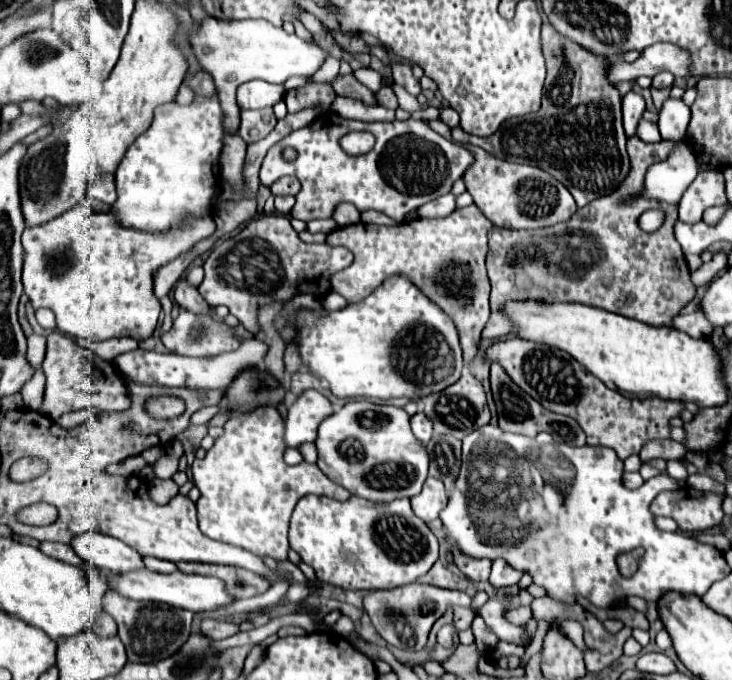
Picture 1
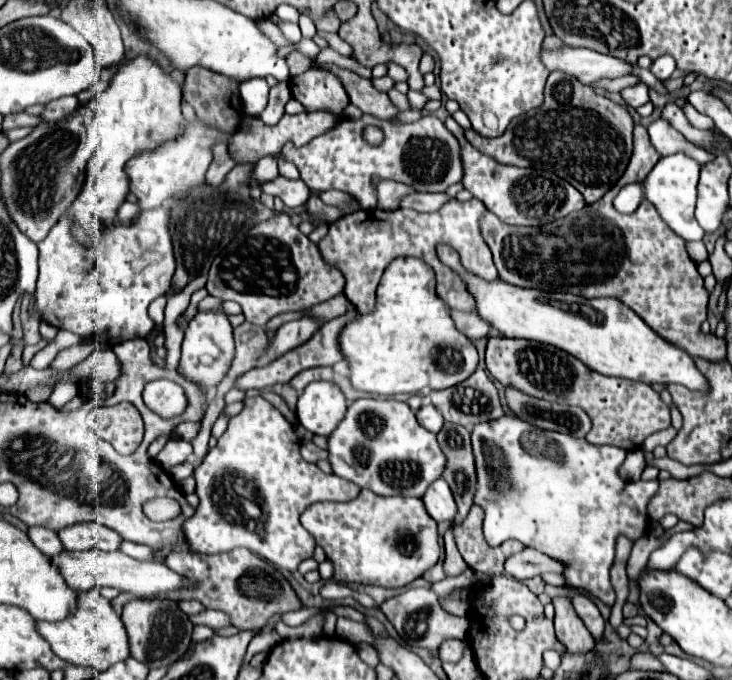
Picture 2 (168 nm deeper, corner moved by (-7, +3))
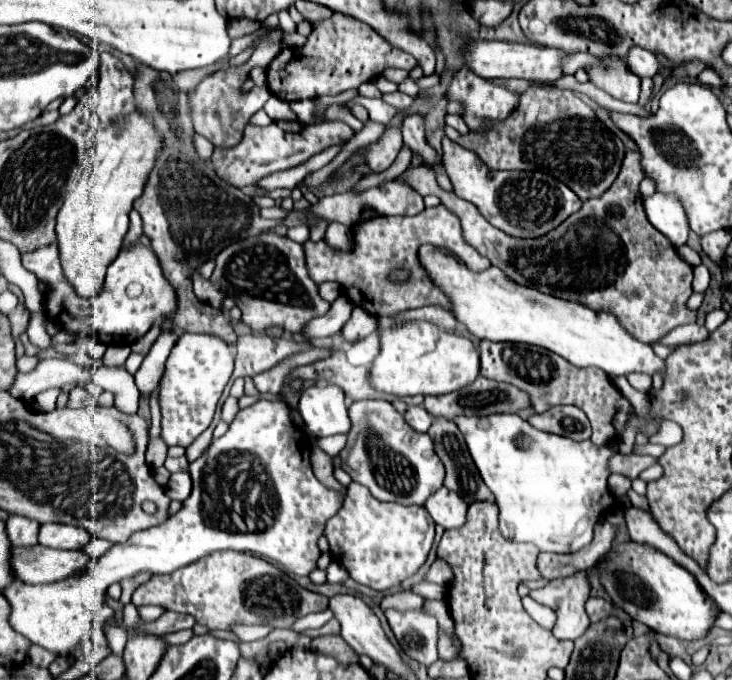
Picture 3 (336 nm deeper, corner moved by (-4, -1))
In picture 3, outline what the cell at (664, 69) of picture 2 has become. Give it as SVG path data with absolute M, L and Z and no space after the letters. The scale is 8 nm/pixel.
M629 48L629 52L627 52L627 66L639 78L645 78L645 76L653 78L659 72L659 62L657 62L655 54L645 50L645 48Z

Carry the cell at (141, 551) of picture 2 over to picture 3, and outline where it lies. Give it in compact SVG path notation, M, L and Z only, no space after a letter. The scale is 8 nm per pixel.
M91 538L91 540L89 540L89 544L83 548L83 552L85 552L87 556L91 556L91 558L99 558L99 556L103 556L103 552L107 552L111 546L113 546L113 544L111 544L111 542L107 542L107 540Z

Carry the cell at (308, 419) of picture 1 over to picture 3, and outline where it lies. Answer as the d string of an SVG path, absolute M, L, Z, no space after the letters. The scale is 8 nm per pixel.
M311 386L299 398L299 412L305 428L315 436L347 434L351 420L347 416L345 394L339 386Z

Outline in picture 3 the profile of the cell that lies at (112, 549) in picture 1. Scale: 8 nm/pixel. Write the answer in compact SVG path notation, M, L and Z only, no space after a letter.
M41 524L37 540L41 546L47 548L61 548L61 550L81 550L89 542L89 532L77 526L65 524Z

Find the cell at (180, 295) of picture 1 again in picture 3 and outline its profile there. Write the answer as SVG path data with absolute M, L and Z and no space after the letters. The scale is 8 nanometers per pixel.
M181 334L175 342L159 384L161 438L167 446L189 446L213 420L217 402L233 372L235 352L217 336Z

